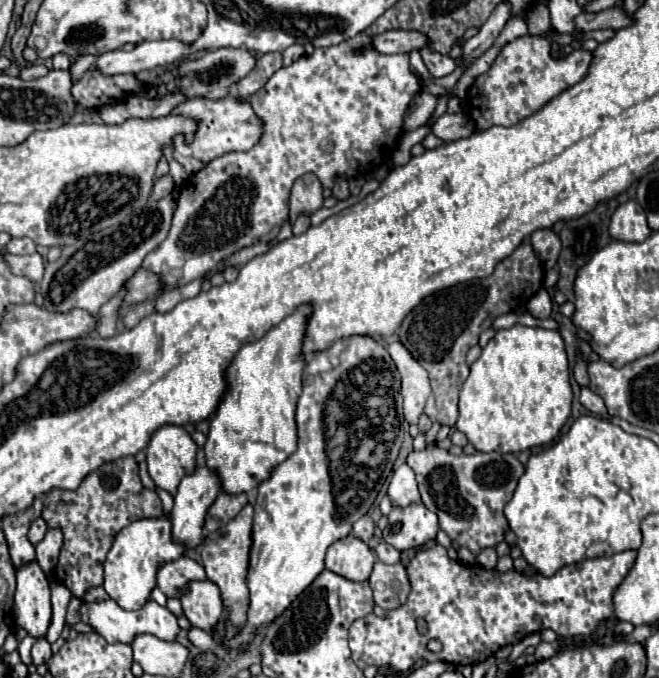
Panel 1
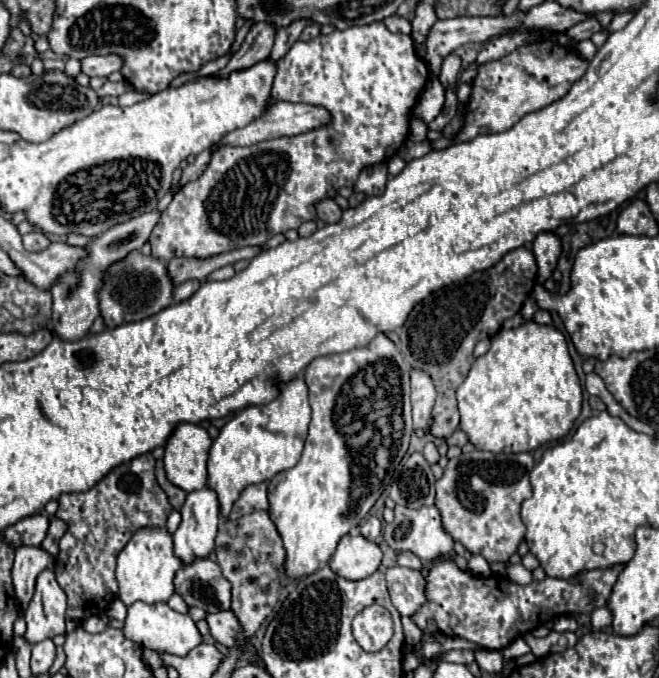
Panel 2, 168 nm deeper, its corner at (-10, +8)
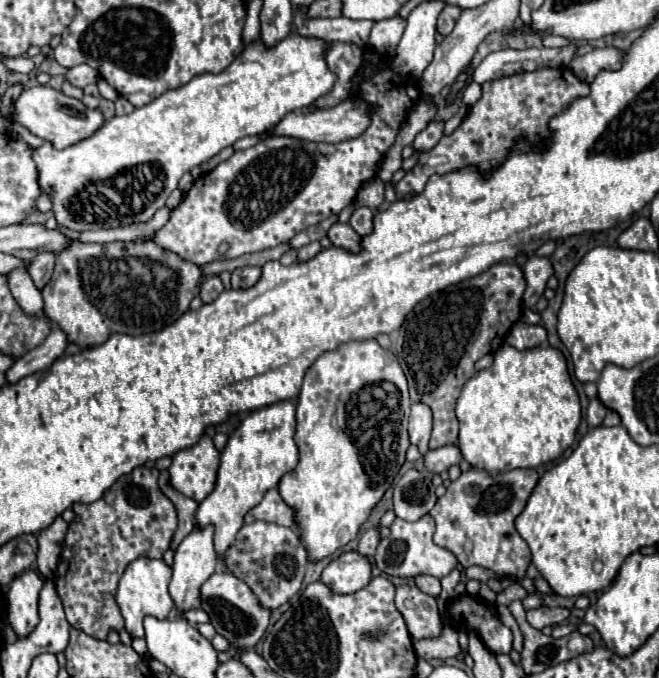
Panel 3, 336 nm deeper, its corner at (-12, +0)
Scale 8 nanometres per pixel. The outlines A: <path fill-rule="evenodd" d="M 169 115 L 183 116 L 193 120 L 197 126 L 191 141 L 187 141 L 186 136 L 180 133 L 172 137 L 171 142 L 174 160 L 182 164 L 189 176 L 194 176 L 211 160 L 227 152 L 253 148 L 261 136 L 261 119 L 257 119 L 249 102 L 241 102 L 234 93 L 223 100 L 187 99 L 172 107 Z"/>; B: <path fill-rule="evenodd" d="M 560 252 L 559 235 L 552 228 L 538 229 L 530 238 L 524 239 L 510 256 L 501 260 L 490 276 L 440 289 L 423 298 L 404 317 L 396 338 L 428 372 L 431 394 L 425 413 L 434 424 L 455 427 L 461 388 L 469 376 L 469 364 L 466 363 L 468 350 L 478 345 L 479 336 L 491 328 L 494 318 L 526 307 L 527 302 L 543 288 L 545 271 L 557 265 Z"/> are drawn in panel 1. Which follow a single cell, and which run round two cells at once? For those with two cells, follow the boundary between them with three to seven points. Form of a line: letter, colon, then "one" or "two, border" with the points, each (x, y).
A: one
B: two, border (530, 238), (531, 245), (539, 257), (544, 271)

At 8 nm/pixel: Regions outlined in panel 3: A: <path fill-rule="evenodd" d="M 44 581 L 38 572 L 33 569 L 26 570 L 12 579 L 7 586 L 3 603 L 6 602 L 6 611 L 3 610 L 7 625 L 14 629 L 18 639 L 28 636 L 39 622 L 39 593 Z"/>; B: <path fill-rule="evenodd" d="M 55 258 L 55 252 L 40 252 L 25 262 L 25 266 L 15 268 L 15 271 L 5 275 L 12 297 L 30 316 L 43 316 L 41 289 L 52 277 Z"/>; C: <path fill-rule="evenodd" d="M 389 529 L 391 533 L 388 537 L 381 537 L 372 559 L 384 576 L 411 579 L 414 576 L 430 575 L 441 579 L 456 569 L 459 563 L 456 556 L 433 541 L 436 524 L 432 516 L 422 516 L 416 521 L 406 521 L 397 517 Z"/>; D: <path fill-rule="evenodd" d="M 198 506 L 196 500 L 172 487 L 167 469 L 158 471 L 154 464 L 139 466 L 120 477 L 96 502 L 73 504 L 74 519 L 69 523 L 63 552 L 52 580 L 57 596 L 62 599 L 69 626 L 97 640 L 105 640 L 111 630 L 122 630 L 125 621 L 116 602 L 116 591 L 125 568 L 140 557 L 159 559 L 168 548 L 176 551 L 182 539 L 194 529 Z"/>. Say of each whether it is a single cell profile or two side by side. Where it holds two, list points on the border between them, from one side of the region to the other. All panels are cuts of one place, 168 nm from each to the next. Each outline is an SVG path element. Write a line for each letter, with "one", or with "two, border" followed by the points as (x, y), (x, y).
A: one
B: two, border (25, 266), (24, 268), (32, 282), (40, 289)
C: one
D: two, border (159, 471), (158, 487), (173, 504), (177, 519), (177, 525), (170, 542), (171, 546)

